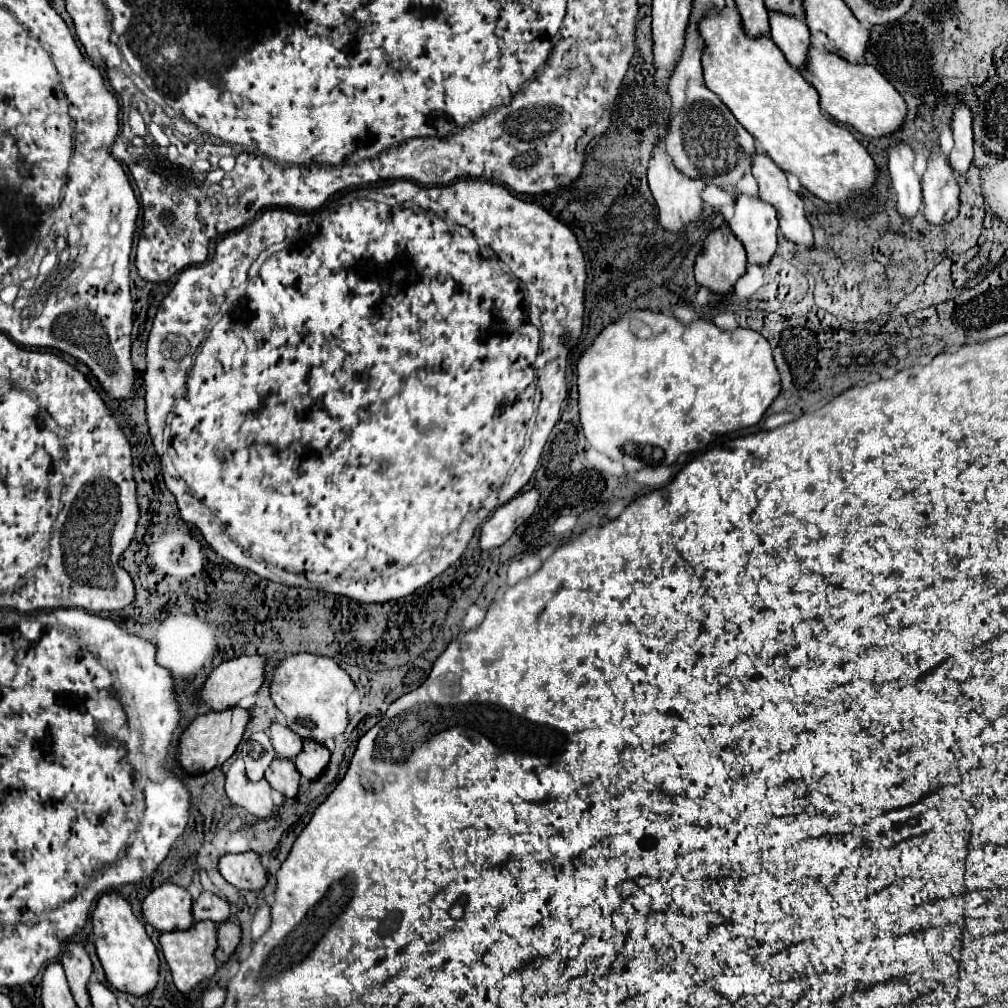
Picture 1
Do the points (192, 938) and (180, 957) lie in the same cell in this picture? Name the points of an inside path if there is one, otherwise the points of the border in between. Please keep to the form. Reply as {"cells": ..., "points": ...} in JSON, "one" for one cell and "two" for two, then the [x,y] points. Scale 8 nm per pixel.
{"cells":"one","points":[[187,948]]}

